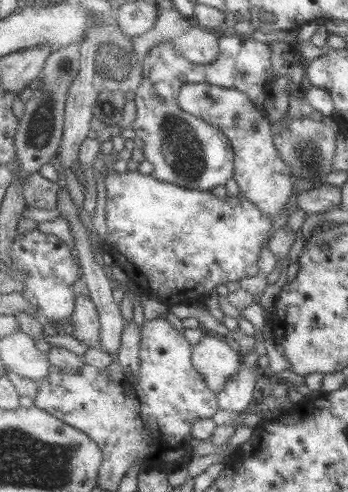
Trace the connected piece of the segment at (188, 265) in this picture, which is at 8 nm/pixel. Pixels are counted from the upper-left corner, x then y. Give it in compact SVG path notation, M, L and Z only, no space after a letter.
M137 170L115 172L108 175L105 181L109 254L128 286L168 307L161 315L164 318L176 303L204 304L211 294L223 291L227 282L241 281L258 274L258 258L266 235L272 230L273 218L260 212L247 196L238 193L237 196L222 199L211 191L182 188L152 175L140 174Z

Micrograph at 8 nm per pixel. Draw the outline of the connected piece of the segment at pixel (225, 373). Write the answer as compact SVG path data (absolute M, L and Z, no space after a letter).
M205 334L200 341L193 346L191 357L194 369L203 376L208 388L214 392L220 392L224 383L229 379L229 376L242 368L242 355L243 353L236 353L226 341L218 339L215 334Z

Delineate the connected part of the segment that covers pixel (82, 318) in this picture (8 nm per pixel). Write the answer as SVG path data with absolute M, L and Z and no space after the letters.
M77 296L76 312L72 319L75 324L72 335L76 340L92 347L98 347L101 344L99 311L90 296Z

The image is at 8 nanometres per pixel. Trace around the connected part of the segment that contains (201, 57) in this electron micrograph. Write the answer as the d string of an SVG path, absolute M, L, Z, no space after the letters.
M198 24L191 26L184 34L169 38L166 43L172 43L173 47L190 62L196 64L210 64L217 59L219 49L220 33L200 27Z

